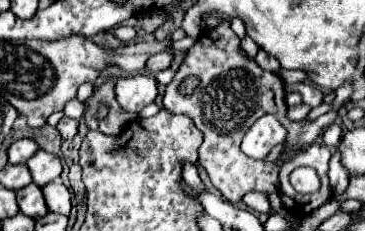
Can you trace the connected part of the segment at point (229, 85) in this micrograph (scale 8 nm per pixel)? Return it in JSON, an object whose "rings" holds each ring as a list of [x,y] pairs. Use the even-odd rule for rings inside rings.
{"rings":[[[221,21],[217,27],[207,27],[201,31],[199,35],[199,41],[185,53],[185,59],[183,63],[179,65],[173,81],[165,87],[165,95],[163,95],[163,107],[171,113],[185,113],[189,115],[197,129],[201,129],[201,133],[205,135],[205,141],[199,149],[199,165],[203,165],[213,181],[213,185],[223,193],[225,199],[229,199],[231,203],[237,203],[237,199],[241,199],[245,193],[249,191],[261,191],[261,193],[275,193],[277,191],[277,175],[279,175],[279,169],[281,165],[285,163],[283,159],[277,159],[277,161],[255,161],[255,159],[249,159],[243,151],[241,151],[241,139],[243,135],[249,131],[249,125],[255,123],[261,115],[265,113],[273,113],[281,125],[287,129],[287,145],[285,149],[291,153],[289,157],[297,155],[301,149],[305,149],[305,145],[311,145],[317,141],[317,137],[337,119],[337,111],[329,111],[313,121],[291,121],[287,119],[285,111],[287,111],[287,103],[285,103],[285,85],[281,81],[281,77],[277,73],[269,73],[265,69],[261,69],[253,59],[249,59],[241,47],[239,47],[239,37],[233,33],[229,21]],[[187,75],[197,75],[201,79],[201,85],[195,89],[193,95],[179,95],[177,87],[179,83],[187,77]]]}

